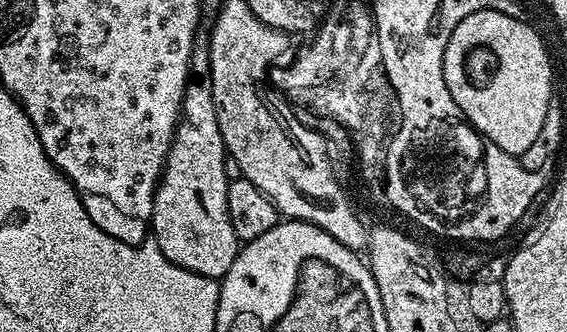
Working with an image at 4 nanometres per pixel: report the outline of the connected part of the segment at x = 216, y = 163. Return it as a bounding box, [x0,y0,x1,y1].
[149,82,241,281]

